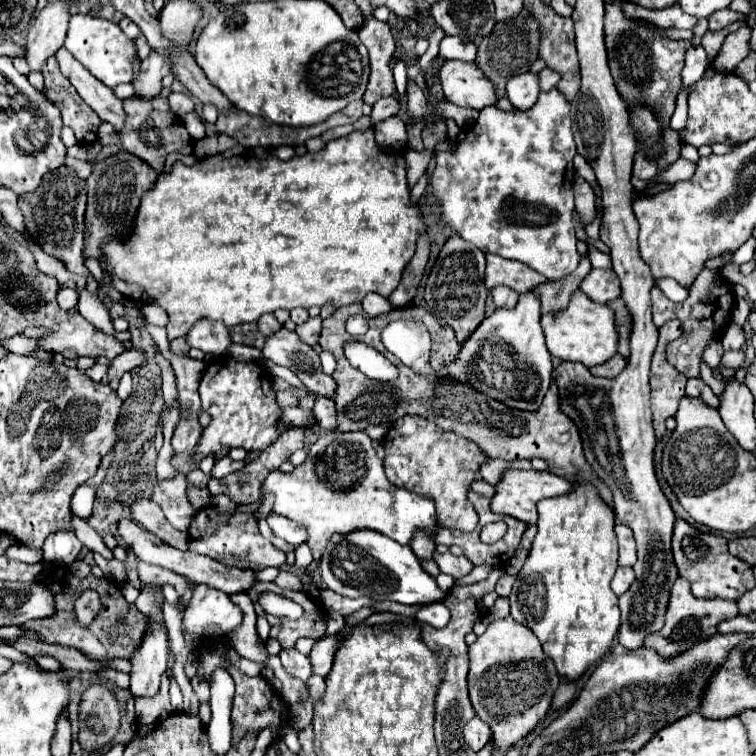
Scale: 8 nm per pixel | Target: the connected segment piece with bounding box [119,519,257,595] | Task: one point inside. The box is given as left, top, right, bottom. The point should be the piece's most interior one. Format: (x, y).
(200, 569)

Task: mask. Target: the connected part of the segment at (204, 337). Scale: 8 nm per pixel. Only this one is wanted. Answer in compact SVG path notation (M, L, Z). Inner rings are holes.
M201 319L201 323L195 323L185 339L189 347L217 355L225 353L231 343L227 327L223 323L213 323L213 319Z

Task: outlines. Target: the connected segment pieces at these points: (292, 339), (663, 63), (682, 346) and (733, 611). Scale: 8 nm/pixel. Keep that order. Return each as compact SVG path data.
M283 327L273 337L269 337L263 347L263 357L291 369L307 391L333 399L337 389L335 379L323 373L319 355L307 343L301 343L295 331L287 331Z
M609 3L605 7L605 45L617 91L625 101L641 99L649 103L653 111L661 113L663 121L669 121L675 111L675 97L681 89L683 59L691 41L671 41L661 33L663 29L653 25L625 19L619 3Z
M703 269L701 275L697 275L689 297L681 303L673 303L669 301L659 287L651 289L651 311L653 311L653 323L657 327L661 327L663 323L671 321L671 319L679 319L683 333L677 341L667 343L667 361L679 369L683 375L687 377L699 377L699 365L701 365L701 355L703 351L711 345L711 341L715 341L717 337L721 337L721 333L725 331L727 323L731 321L731 313L733 313L733 303L735 303L735 295L733 295L733 287L731 283L727 283L721 275L721 271L711 271L711 269Z
M677 579L677 583L671 589L671 599L669 599L669 609L667 609L667 619L665 627L659 633L653 633L645 639L645 647L655 649L663 657L673 657L705 639L709 639L713 633L717 633L717 623L723 619L731 619L739 615L737 601L729 599L697 599L691 593L689 581L687 579Z

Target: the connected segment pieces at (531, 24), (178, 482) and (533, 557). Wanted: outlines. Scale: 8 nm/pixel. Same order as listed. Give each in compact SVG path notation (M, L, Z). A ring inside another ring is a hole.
M525 7L515 15L513 19L505 23L495 23L493 31L481 39L479 43L479 53L475 63L479 69L491 79L497 87L497 95L505 97L505 85L511 77L529 71L529 67L539 59L539 23L531 11L525 11Z
M177 473L175 479L169 479L169 481L163 481L163 483L155 483L151 499L163 507L163 513L165 513L167 521L173 527L177 527L179 531L187 533L187 529L189 529L189 525L193 521L195 509L189 503L185 489L187 489L187 477Z
M591 483L575 485L573 493L543 499L539 501L537 507L539 507L539 523L537 523L539 533L513 585L509 597L511 617L517 623L529 627L537 635L545 655L549 655L555 661L559 677L565 677L567 681L577 681L595 661L607 655L619 631L617 595L609 587L617 569L617 539L613 531L615 515L601 501Z

